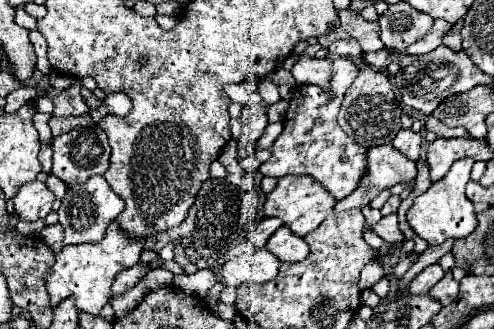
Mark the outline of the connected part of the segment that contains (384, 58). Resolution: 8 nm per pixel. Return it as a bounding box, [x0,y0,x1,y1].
[364,49,390,71]

